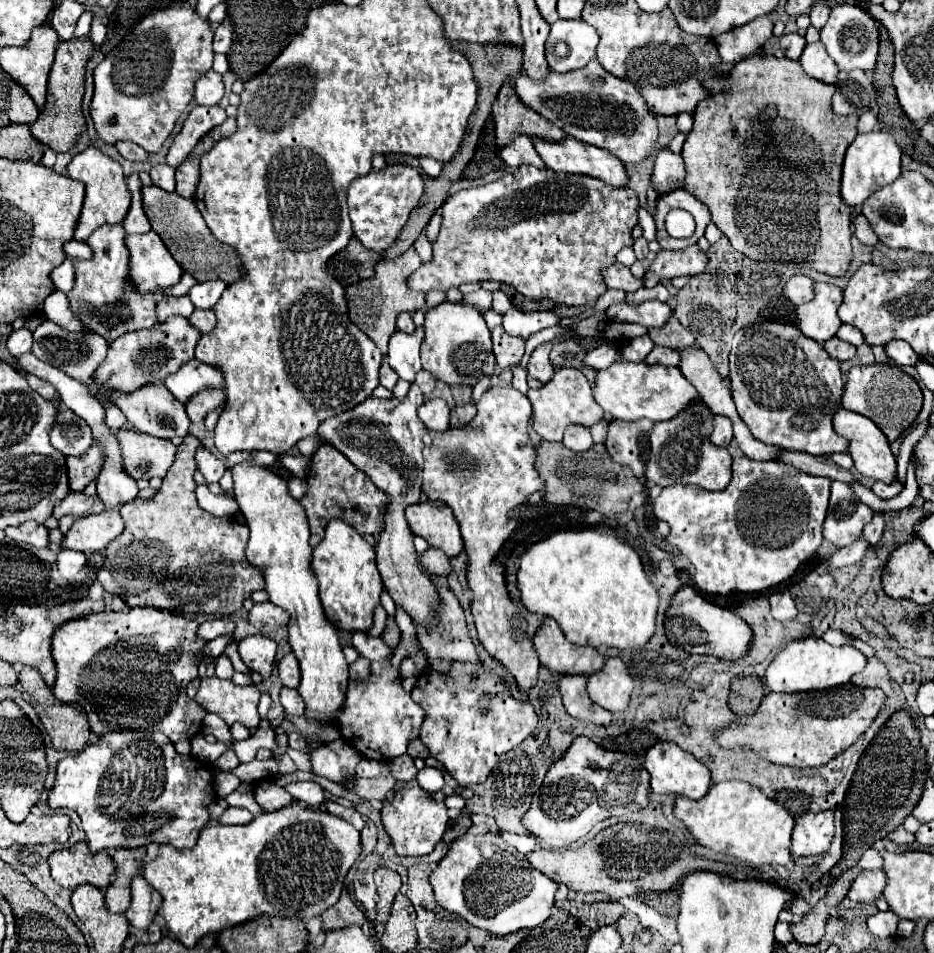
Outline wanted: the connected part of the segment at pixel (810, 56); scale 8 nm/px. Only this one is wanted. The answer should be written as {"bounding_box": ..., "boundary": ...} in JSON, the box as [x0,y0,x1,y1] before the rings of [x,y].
{"bounding_box":[799,43,837,85],"boundary":[[[811,43],[803,49],[803,55],[799,59],[801,69],[805,71],[805,75],[809,75],[811,79],[823,81],[833,85],[837,79],[837,65],[833,65],[833,59],[829,59],[825,47],[821,43]]]}

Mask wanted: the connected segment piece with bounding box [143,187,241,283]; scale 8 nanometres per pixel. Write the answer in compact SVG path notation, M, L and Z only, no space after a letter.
M143 187L143 207L145 207L145 215L151 221L153 231L163 239L163 243L167 245L175 261L181 265L181 269L191 273L197 281L225 279L227 283L233 283L241 277L239 257L231 247L227 247L225 243L213 237L199 209L195 207L193 199L185 199L177 193L161 191L159 187Z

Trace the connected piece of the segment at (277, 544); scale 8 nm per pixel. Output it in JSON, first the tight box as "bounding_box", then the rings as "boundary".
{"bounding_box":[231,463,349,725],"boundary":[[[239,463],[231,467],[233,473],[233,491],[235,491],[235,501],[239,503],[241,513],[247,519],[247,527],[251,529],[251,537],[247,543],[247,561],[259,569],[263,569],[265,575],[265,591],[271,597],[271,603],[283,607],[291,619],[289,619],[289,643],[291,649],[299,661],[301,667],[301,685],[299,685],[299,695],[305,701],[305,717],[313,719],[321,725],[333,725],[333,715],[337,709],[341,709],[347,693],[347,683],[349,683],[349,665],[343,657],[337,629],[327,621],[323,607],[319,603],[319,593],[317,593],[317,579],[311,571],[311,545],[309,545],[309,523],[305,509],[297,499],[289,495],[287,481],[275,475],[273,471],[257,465],[257,463]]]}

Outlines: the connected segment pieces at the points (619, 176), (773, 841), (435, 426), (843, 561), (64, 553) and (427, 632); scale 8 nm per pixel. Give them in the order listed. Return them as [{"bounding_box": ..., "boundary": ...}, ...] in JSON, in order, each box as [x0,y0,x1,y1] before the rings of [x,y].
[{"bounding_box":[531,137,627,187],"boundary":[[[531,137],[533,143],[535,143],[535,149],[539,153],[539,157],[545,161],[545,165],[553,171],[563,171],[563,173],[581,173],[581,175],[591,175],[591,177],[597,177],[613,187],[621,187],[621,185],[627,185],[627,173],[623,169],[623,163],[613,157],[609,151],[605,149],[597,149],[593,145],[587,145],[587,143],[581,143],[573,137],[565,137],[557,143],[553,141],[547,141],[547,139],[541,139],[541,137]]]},{"bounding_box":[675,781,793,869],"boundary":[[[721,781],[717,785],[713,785],[709,789],[709,793],[703,799],[685,799],[685,797],[677,797],[675,801],[675,815],[687,825],[687,829],[691,831],[693,839],[717,853],[727,853],[733,855],[741,861],[747,861],[753,867],[759,865],[783,865],[787,869],[793,869],[793,861],[791,861],[791,853],[789,853],[789,845],[791,845],[791,831],[793,831],[793,815],[779,805],[775,799],[767,797],[765,793],[761,793],[759,787],[751,787],[751,783],[745,781]]]},{"bounding_box":[419,399,449,431],"boundary":[[[427,399],[419,407],[419,419],[429,431],[447,431],[449,429],[449,405],[443,399]]]},{"bounding_box":[825,537,869,567],"boundary":[[[861,537],[859,541],[855,541],[855,543],[851,543],[851,545],[847,545],[847,547],[841,547],[841,549],[837,549],[825,563],[829,565],[829,567],[845,567],[845,565],[855,565],[855,563],[859,563],[861,559],[863,559],[863,553],[865,553],[865,549],[869,547],[869,543]]]},{"bounding_box":[57,549,87,579],"boundary":[[[61,549],[57,553],[57,567],[65,579],[71,579],[73,575],[77,575],[85,567],[85,563],[87,563],[87,557],[83,553],[69,551],[69,549]]]},{"bounding_box":[417,587,479,675],"boundary":[[[437,587],[439,589],[439,597],[441,597],[441,627],[439,631],[433,633],[433,629],[425,629],[425,627],[417,627],[417,637],[427,653],[427,659],[429,659],[429,667],[433,671],[437,671],[439,675],[447,675],[451,671],[451,665],[461,661],[461,663],[479,663],[479,657],[475,653],[475,645],[469,637],[469,629],[467,629],[467,623],[465,623],[465,615],[463,615],[463,609],[455,597],[455,593],[447,587]]]}]

